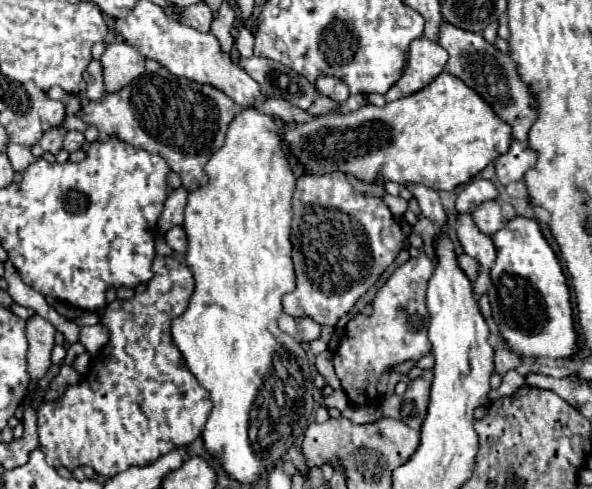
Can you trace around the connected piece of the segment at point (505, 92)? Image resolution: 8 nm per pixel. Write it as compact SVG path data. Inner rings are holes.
M447 22L441 24L439 44L449 52L449 60L445 72L463 80L469 88L473 88L495 112L501 120L505 120L513 130L513 140L527 142L527 132L535 122L535 98L529 92L529 86L521 82L517 68L509 54L501 54L493 44L489 44L481 34L473 34L461 28L455 28Z

